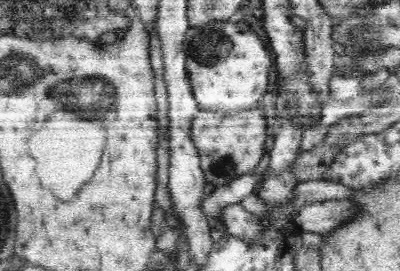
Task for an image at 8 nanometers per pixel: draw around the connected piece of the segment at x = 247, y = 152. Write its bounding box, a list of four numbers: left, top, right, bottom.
[192,109,266,190]

